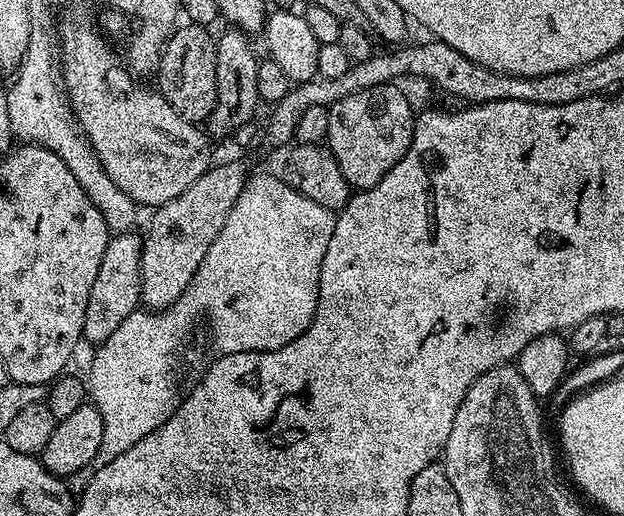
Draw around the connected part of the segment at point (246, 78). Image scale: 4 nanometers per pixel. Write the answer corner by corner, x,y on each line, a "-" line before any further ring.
225,28
220,35
216,35
215,41
215,84
217,95
215,96
215,108
207,119
207,130
214,139
228,139
243,124
254,121
259,99
255,88
255,72
259,54
253,51
250,35
244,30

